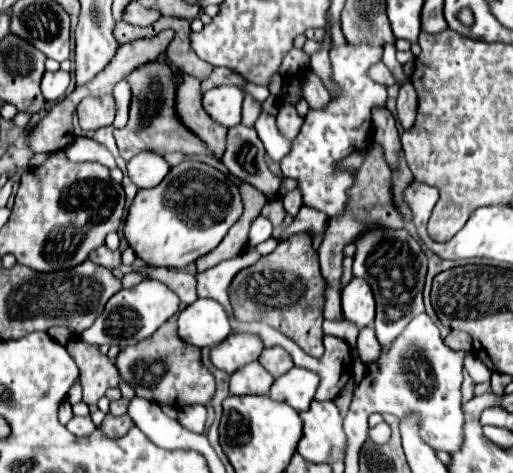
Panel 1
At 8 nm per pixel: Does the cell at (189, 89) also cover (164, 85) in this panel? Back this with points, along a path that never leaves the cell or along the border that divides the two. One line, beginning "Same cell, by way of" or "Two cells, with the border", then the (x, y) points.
Two cells, with the border (177, 85), (175, 112), (178, 113), (183, 126), (186, 126), (195, 136), (198, 136), (206, 143), (209, 154)

